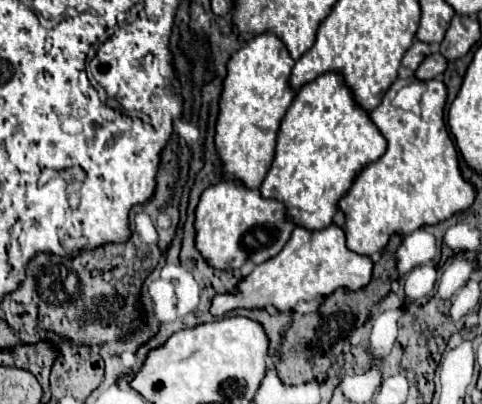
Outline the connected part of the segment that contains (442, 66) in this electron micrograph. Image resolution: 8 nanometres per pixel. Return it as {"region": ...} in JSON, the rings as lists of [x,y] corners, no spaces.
{"region":[[[434,52],[434,54],[430,54],[430,56],[418,66],[418,70],[414,72],[414,78],[418,78],[420,82],[428,82],[428,80],[440,76],[444,70],[446,70],[446,60],[444,60],[444,56],[438,54],[438,52]]]}

